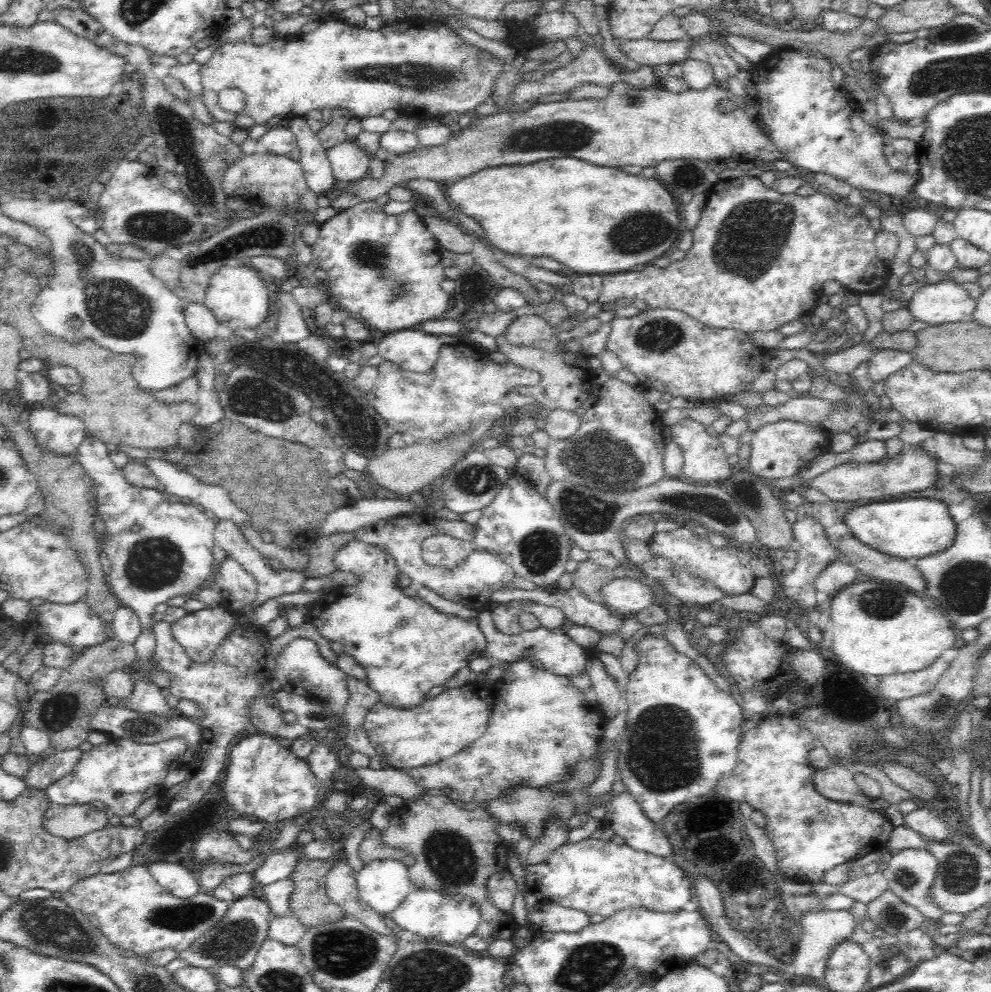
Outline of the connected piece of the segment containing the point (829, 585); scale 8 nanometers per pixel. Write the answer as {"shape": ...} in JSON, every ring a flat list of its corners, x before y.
{"shape":[[841,556,831,560,816,577,815,590,824,591,834,596,841,587,847,587,854,582,857,568,848,564]]}

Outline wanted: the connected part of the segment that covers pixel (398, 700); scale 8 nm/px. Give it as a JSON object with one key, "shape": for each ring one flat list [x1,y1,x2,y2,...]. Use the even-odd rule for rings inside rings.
{"shape":[[356,539,348,542,344,548,336,551,333,556,333,565,335,570,342,570,342,572,348,572,356,576,356,584,352,586,344,587,345,593,340,597,336,596,324,596,323,599,317,604,317,606,309,612,308,621,311,621,317,626,319,633,324,636,328,641,339,642,342,645,344,652,351,656,366,672,366,683,372,687,372,690,376,692,378,700,382,704,387,704,396,709,413,709,420,706,423,702,428,700,428,694,432,688,436,686,442,686,448,682,451,678,454,678,458,674,458,670,469,666,470,661,475,658,480,658,485,654,486,639,480,625,478,624,477,617,463,618,452,614,450,612,439,611,430,606,429,603,423,602,422,598,418,595,408,596,402,592,396,584,396,575,399,573,398,565,396,565,396,558,388,551,388,549,382,546,374,546,372,544,365,544]]}

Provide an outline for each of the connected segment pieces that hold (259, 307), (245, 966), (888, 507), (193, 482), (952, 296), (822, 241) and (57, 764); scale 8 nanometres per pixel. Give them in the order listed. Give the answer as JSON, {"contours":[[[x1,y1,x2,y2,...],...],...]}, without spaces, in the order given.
{"contours":[[[246,262,240,265,221,266,209,280,209,285,203,300,219,323,225,324,233,331,243,328,258,330,260,323,268,312,268,289,264,277]],[[249,895,238,901,233,901,227,918,222,920,218,926,214,926,214,930,201,937,192,949,178,953,178,956,182,960,186,960,189,966,202,967,210,971,216,971,217,968,225,964,238,966,243,971,250,970,250,966,254,966,256,954,262,947,263,940,267,937,268,920,272,917,271,907,261,898]],[[938,500,865,502,846,516,846,524,857,540,888,556,908,560,926,558,948,550,957,538,957,524,948,505]],[[148,460,143,463,148,466,148,469,157,477,160,488,168,497,193,503,194,505,200,506,209,517,215,517,218,521,231,520,236,523,238,527,242,526,242,521,249,519,249,517,232,502,228,492,222,485,208,484,199,481,190,473,184,471,180,472,176,465,165,460]],[[942,280,917,289,905,307,914,321,938,326,970,321,974,303,958,283]],[[743,173,728,174,723,176,708,192,707,204,697,225,692,230,693,245,688,250,683,261,672,262,665,269,658,269,655,266,648,265,644,267,646,270,603,275,597,301,601,304,610,304,610,302,628,303,634,300,642,300,646,304,647,310,678,310,685,312,688,316,691,316,708,328,726,328,736,332,743,332,744,334,751,334,760,332,760,330,776,330,780,325,808,314,816,306,816,302,818,302,818,298,822,294,822,285,828,280,836,281,846,291,853,294,882,293,888,284,888,278,890,278,890,268,887,263,879,259,875,251,875,246,873,245,875,230,871,227,870,219,860,214,846,217,836,206,837,198,828,196,819,190,806,197,797,196,795,193,784,195,764,185,757,177]],[[76,748,58,751,32,762,21,776,26,789,45,791,54,782,66,776,78,764,83,752]]]}

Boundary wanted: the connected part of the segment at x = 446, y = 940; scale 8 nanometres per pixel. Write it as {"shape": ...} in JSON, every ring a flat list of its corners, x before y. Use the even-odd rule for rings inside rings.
{"shape":[[413,888,404,903,400,904,390,916,400,930,418,934,440,944,463,947,465,940,473,936,476,931,481,915,478,909,464,897,446,896,444,893,428,889]]}

